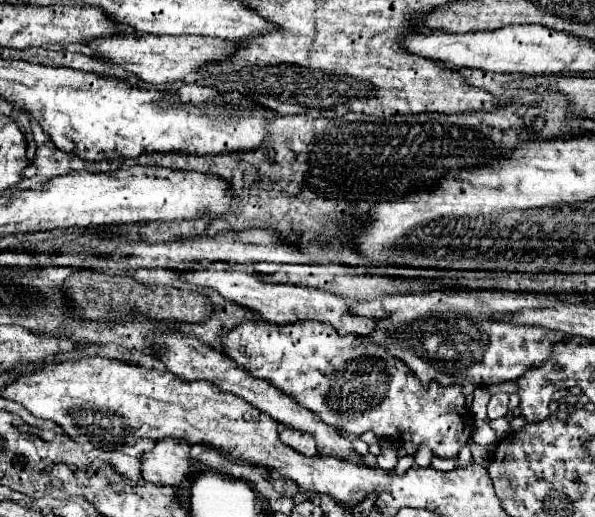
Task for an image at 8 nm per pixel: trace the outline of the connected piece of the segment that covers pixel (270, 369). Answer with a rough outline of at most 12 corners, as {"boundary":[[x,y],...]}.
{"boundary":[[242,322],[222,350],[336,430],[456,458],[462,386],[424,388],[330,324]]}

